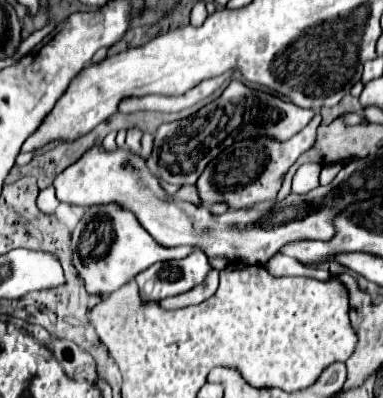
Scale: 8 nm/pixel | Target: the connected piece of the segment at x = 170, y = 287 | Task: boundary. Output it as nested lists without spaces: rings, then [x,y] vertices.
[[[195,251],[179,261],[155,263],[143,275],[139,275],[137,285],[145,299],[161,301],[171,295],[191,291],[201,285],[211,271],[211,265],[203,251]]]

